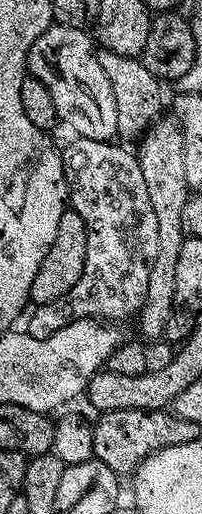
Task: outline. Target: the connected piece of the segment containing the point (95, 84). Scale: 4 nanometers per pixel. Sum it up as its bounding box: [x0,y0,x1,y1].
[27,23,117,141]

